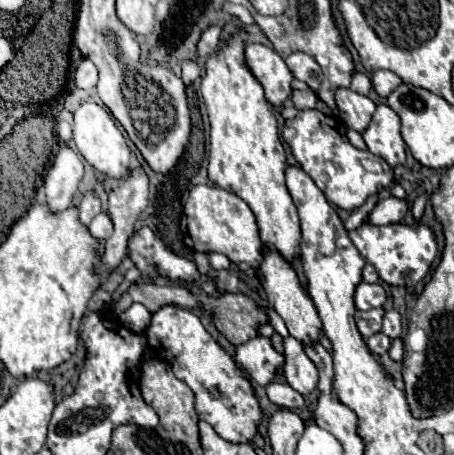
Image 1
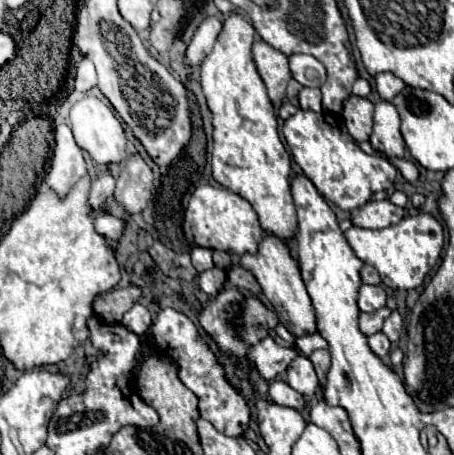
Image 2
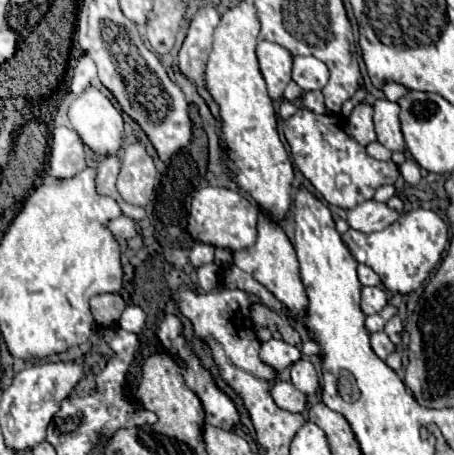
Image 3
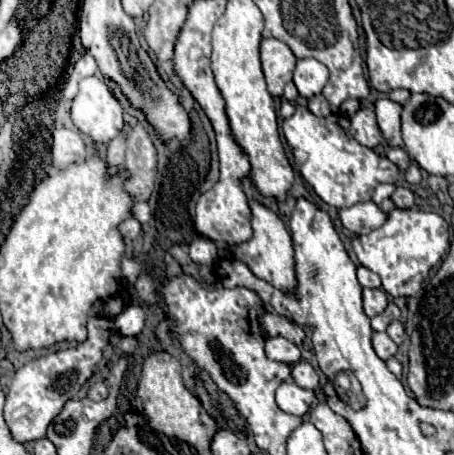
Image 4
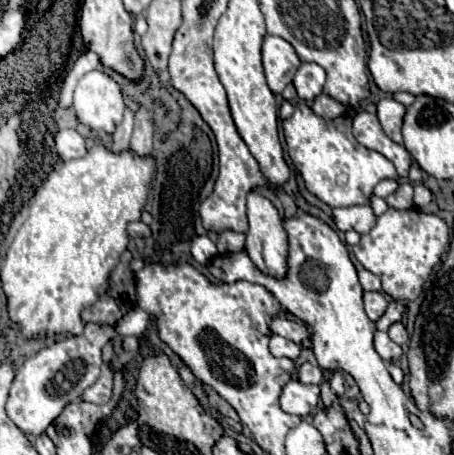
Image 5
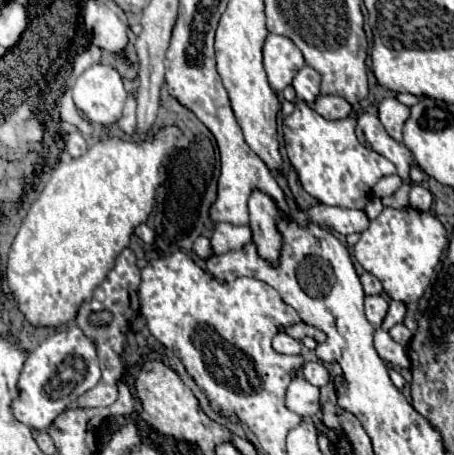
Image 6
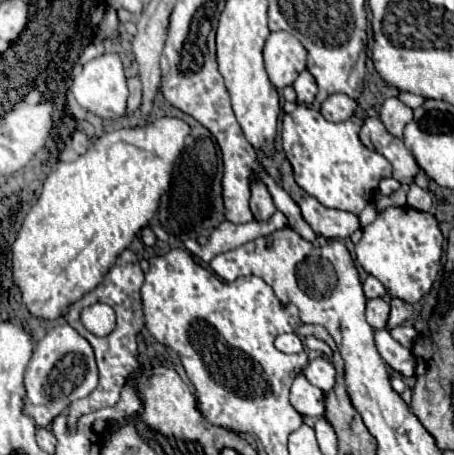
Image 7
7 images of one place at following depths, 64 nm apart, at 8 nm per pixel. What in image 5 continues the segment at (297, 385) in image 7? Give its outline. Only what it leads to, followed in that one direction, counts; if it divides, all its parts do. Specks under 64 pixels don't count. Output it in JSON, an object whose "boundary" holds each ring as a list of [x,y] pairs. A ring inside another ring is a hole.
{"boundary":[[[290,380],[282,392],[280,392],[280,408],[294,416],[308,416],[318,406],[320,388],[318,386],[306,386],[298,380]]]}

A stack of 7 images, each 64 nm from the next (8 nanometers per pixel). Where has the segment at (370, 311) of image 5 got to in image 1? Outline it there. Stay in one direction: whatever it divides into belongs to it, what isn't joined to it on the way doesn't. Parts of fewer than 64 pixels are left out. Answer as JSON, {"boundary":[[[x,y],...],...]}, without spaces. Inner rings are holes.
{"boundary":[[[360,282],[356,286],[356,294],[354,294],[354,304],[358,310],[370,310],[370,308],[380,308],[386,300],[386,292],[380,284],[368,284],[368,282]]]}

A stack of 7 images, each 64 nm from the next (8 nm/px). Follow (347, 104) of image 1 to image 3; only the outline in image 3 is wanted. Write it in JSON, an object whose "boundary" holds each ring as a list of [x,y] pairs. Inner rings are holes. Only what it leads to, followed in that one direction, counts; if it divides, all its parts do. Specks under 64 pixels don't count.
{"boundary":[[[360,102],[358,106],[354,106],[354,110],[348,116],[348,126],[350,126],[350,132],[352,132],[354,140],[360,142],[362,146],[376,140],[374,124],[372,124],[372,106],[370,104]]]}

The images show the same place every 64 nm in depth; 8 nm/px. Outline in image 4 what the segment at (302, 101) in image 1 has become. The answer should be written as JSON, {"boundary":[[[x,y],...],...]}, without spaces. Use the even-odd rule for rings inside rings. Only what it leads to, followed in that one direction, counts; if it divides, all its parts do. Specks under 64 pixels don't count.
{"boundary":[[[322,94],[310,96],[310,98],[308,98],[308,108],[310,108],[310,112],[316,114],[316,116],[330,116],[330,114],[332,114],[332,112],[330,112],[330,106],[328,106],[328,102],[324,100]]]}

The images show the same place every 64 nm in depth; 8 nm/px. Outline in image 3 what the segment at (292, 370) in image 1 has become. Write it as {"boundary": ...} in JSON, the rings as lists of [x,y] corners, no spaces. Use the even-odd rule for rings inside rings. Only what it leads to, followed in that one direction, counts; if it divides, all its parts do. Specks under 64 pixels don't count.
{"boundary":[[[300,358],[298,362],[294,362],[290,366],[290,382],[304,394],[314,394],[320,388],[318,374],[316,374],[312,362],[306,358]]]}

